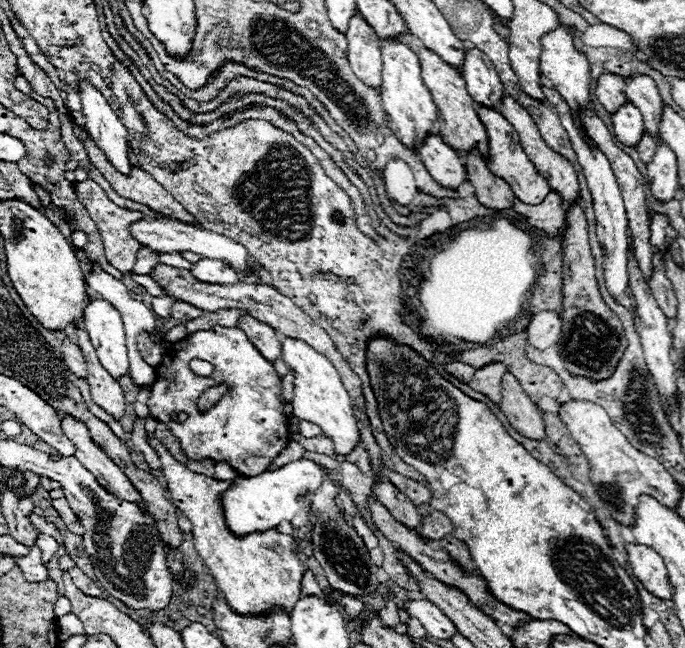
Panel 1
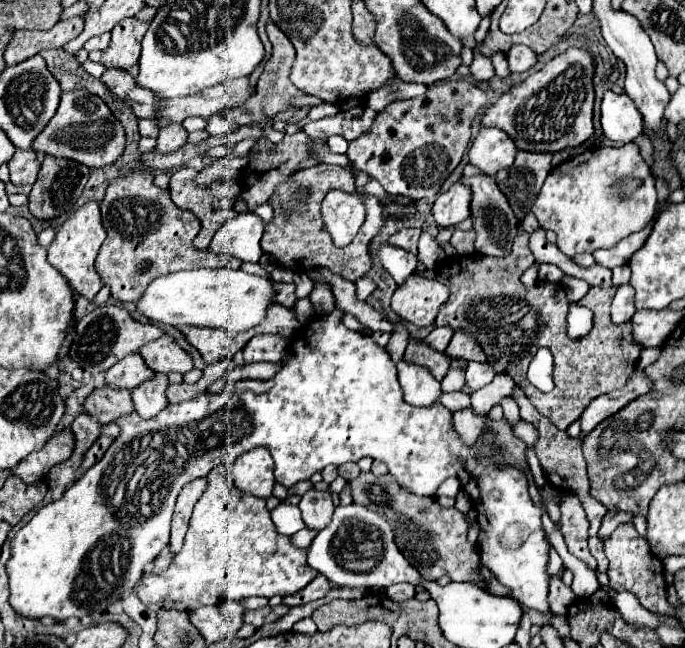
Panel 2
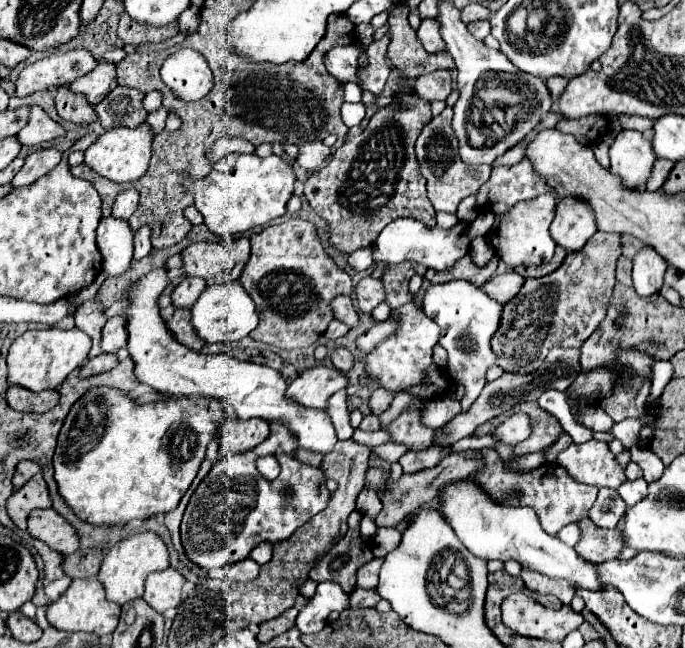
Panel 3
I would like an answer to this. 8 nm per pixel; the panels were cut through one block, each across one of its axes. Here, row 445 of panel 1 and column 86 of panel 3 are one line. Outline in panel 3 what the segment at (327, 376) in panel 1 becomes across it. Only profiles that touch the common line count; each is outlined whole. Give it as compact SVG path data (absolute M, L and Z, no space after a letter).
M46 328L46 330L28 330L14 340L8 352L8 382L28 388L28 390L48 390L56 388L66 380L66 376L76 370L90 352L92 340L80 328Z

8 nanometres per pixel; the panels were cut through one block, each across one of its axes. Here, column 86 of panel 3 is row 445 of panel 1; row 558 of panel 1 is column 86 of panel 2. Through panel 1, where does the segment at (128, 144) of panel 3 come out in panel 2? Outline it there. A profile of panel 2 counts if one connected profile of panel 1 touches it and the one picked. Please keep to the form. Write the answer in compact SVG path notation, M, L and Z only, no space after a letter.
M86 202L80 210L76 210L56 232L54 242L48 248L48 262L70 282L70 286L84 298L92 300L96 292L102 288L102 280L96 274L94 260L98 256L100 244L104 242L106 232L100 224L100 208L96 202Z

